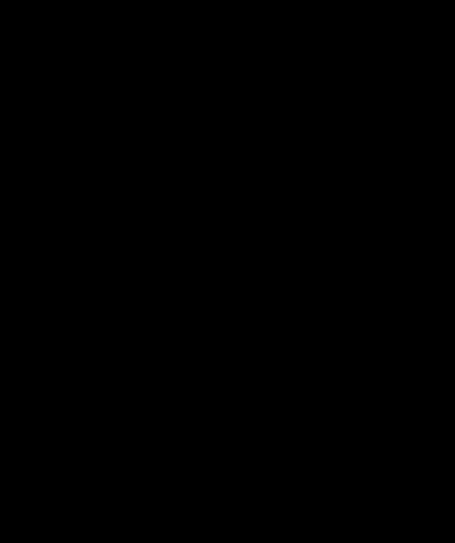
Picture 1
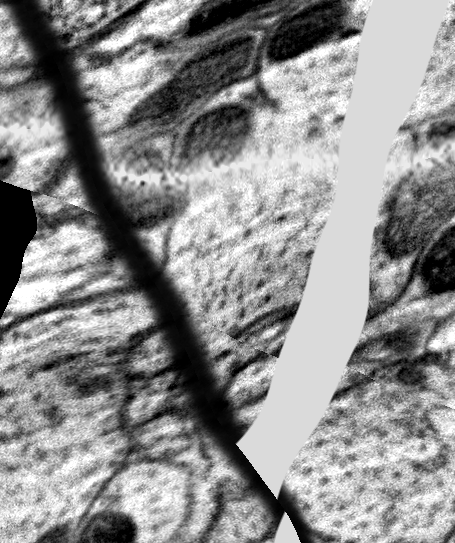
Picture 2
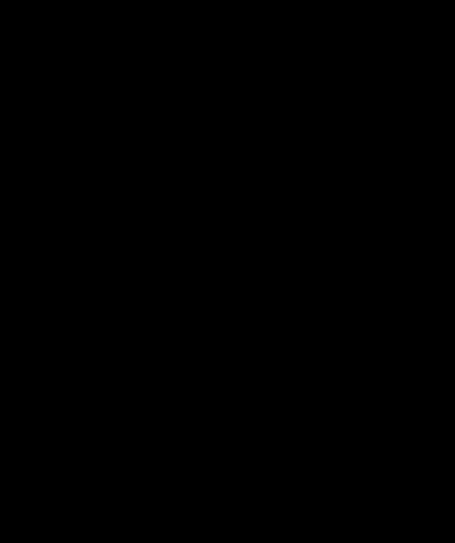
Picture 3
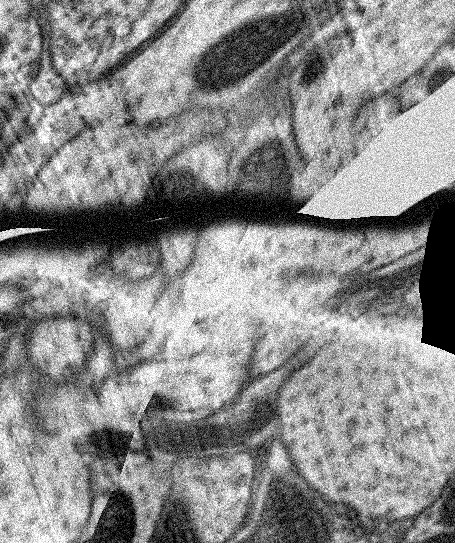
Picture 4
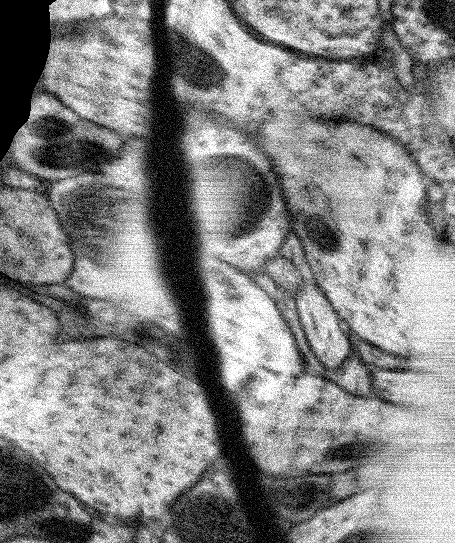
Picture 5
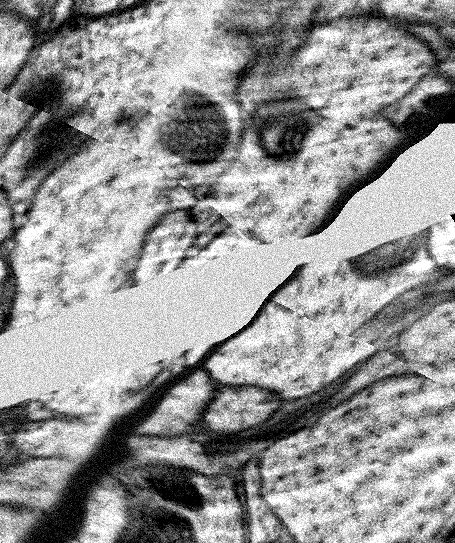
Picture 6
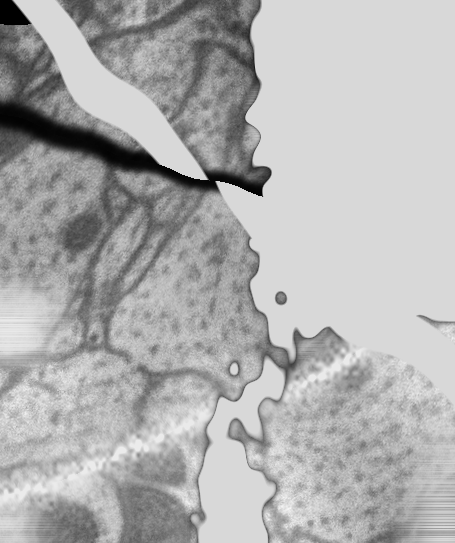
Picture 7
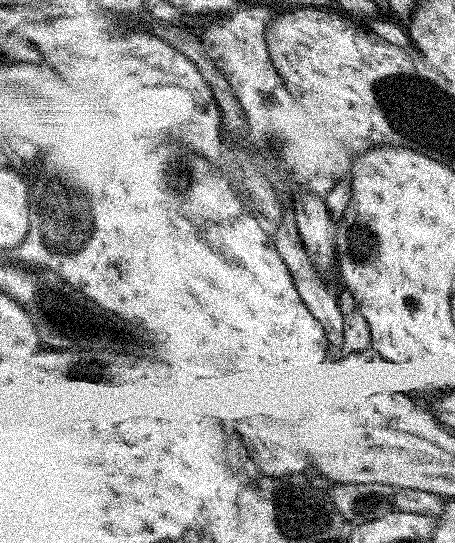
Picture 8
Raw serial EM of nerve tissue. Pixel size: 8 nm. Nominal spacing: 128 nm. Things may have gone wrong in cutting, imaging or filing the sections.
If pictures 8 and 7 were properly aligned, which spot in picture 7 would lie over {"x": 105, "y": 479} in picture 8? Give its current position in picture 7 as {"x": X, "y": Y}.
{"x": 345, "y": 470}

